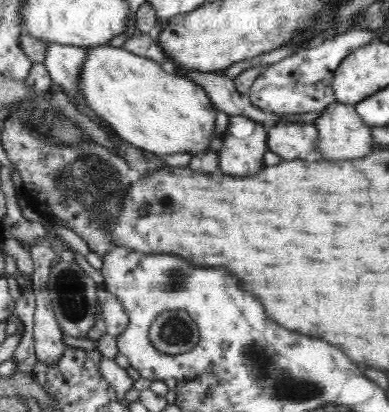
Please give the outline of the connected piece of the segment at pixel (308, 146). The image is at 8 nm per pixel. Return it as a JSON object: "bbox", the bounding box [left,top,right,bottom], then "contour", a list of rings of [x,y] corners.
{"bbox":[267,122,319,159],"contour":[[[304,122],[278,123],[268,126],[267,147],[282,159],[304,159],[319,145],[315,124]]]}

